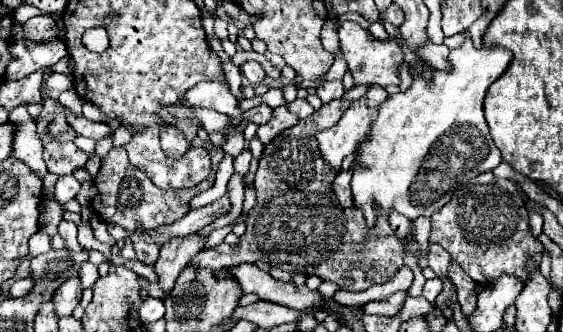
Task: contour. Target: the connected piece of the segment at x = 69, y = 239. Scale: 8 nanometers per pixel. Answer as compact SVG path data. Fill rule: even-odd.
M61 220L61 222L59 222L59 234L61 234L61 238L65 240L67 248L71 248L71 250L81 248L81 246L79 246L79 242L77 242L77 224Z

